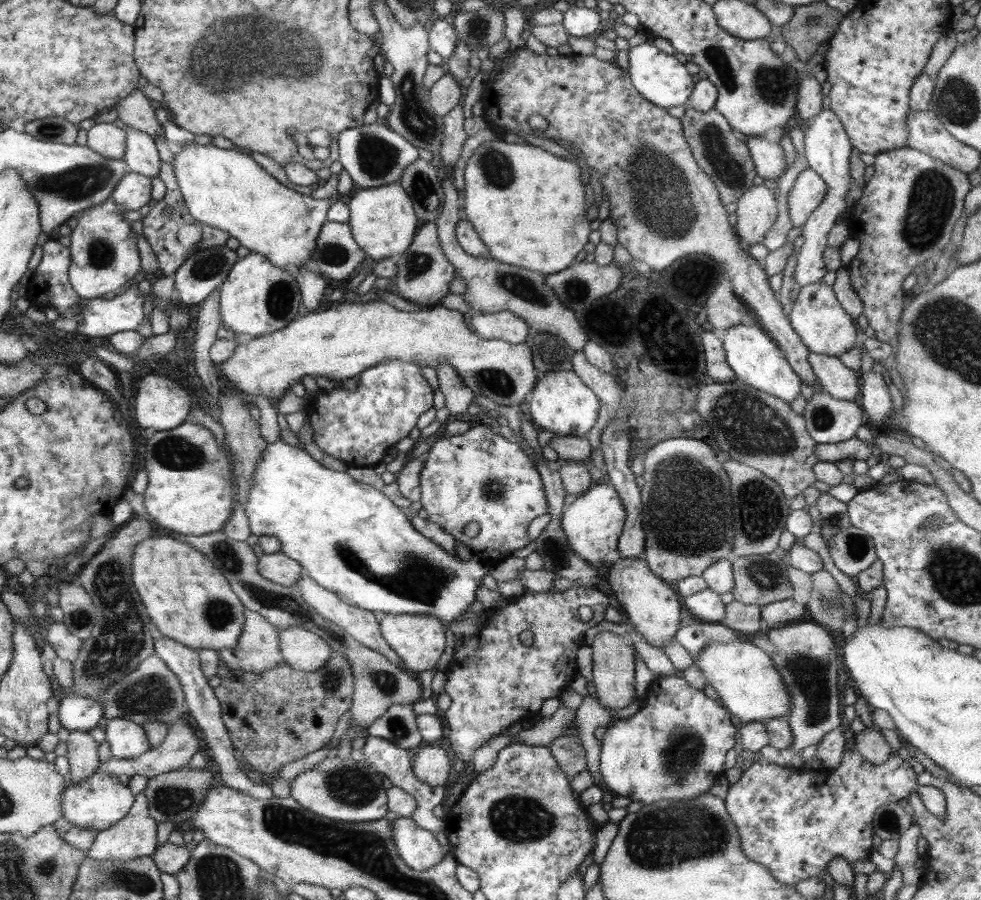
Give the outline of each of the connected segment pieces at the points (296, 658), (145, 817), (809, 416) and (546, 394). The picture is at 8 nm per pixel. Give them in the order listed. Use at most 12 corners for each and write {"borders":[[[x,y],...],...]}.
{"borders":[[[300,627],[278,633],[284,660],[294,670],[318,670],[333,652]],[[135,794],[124,818],[99,832],[85,855],[94,861],[151,857],[157,823]],[[814,388],[803,418],[817,443],[852,438],[862,408]],[[570,370],[543,374],[530,417],[539,430],[584,437],[602,406]]]}

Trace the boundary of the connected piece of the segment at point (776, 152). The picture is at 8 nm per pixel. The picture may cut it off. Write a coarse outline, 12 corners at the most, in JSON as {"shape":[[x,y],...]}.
{"shape":[[748,137],[755,171],[776,181],[786,159],[778,143]]}

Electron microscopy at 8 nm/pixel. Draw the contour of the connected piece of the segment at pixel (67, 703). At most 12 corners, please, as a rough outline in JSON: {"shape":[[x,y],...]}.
{"shape":[[78,693],[59,702],[58,718],[68,730],[90,731],[102,705]]}

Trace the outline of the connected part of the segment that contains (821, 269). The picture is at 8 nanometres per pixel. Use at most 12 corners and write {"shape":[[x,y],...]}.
{"shape":[[822,109],[803,127],[809,168],[827,184],[803,224],[793,281],[828,272],[827,236],[851,207],[852,143],[836,113]]}

